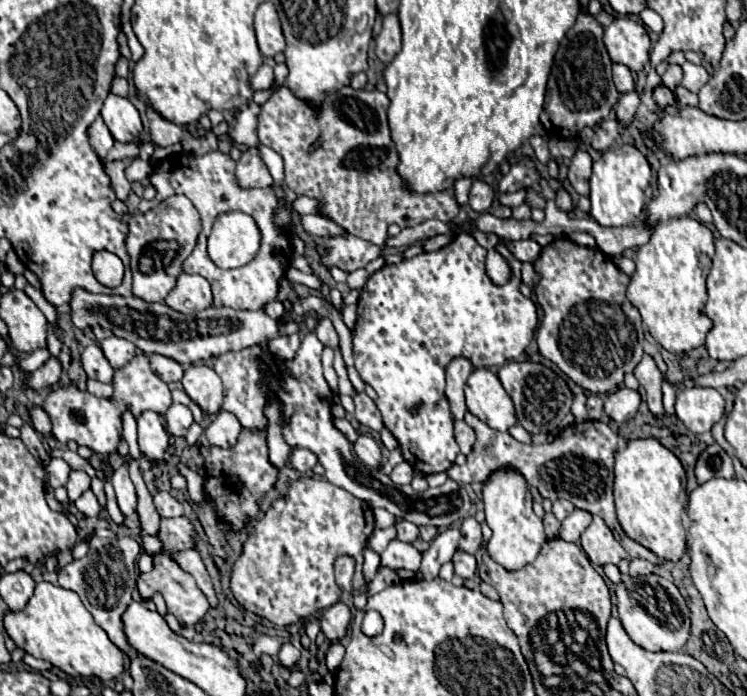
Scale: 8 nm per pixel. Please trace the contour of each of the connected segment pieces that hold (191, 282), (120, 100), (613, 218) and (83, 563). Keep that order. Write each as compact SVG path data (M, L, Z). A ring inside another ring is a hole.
M182 273L176 287L166 297L166 305L180 313L196 313L212 307L210 283L202 275Z
M110 93L102 107L102 119L108 125L112 137L120 143L134 141L142 131L142 121L138 109L120 95Z
M622 143L616 149L604 151L602 157L594 163L590 177L590 215L604 227L624 227L632 225L634 219L644 209L644 189L650 185L652 169L646 157L630 143Z
M94 537L90 541L90 551L86 557L76 559L58 571L58 585L64 589L72 589L80 595L84 607L92 613L94 621L108 633L110 641L126 651L126 639L120 623L120 615L124 607L128 607L132 591L136 587L136 557L140 553L138 541L130 537L116 539L100 539Z

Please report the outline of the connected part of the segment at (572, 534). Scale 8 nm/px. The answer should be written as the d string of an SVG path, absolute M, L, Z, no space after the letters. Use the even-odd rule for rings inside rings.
M574 509L564 521L562 521L562 529L560 529L560 539L564 541L572 541L572 543L580 543L580 535L582 531L590 525L592 515L588 511L582 509Z

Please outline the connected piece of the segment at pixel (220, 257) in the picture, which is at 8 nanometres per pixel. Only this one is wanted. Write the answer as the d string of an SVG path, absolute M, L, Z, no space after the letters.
M224 213L216 219L208 237L208 255L222 267L242 267L256 257L260 249L260 229L250 215Z

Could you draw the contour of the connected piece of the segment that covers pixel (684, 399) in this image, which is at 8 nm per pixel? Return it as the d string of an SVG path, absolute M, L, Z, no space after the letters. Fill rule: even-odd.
M690 387L676 395L676 417L692 433L706 433L724 415L724 399L716 389Z

